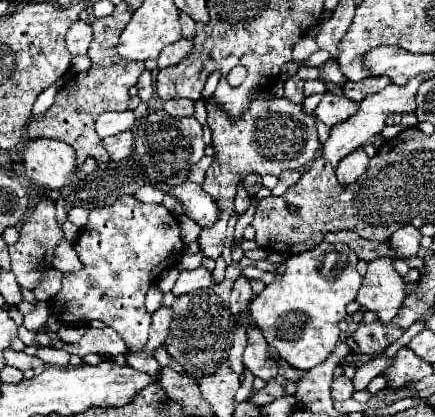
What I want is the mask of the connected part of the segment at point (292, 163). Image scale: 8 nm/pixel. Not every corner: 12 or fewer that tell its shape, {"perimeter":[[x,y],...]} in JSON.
{"perimeter":[[256,93],[232,123],[212,101],[216,159],[202,189],[220,207],[198,243],[218,259],[246,173],[304,169],[320,149],[314,115]]}

